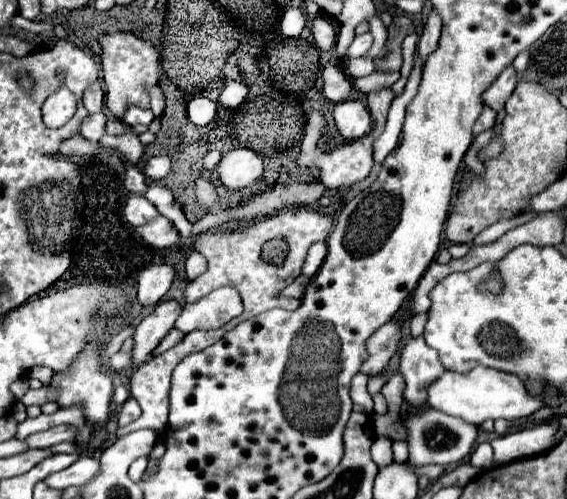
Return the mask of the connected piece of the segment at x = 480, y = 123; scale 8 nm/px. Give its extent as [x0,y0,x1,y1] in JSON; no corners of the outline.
[472,105,496,135]

